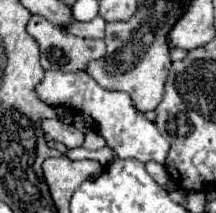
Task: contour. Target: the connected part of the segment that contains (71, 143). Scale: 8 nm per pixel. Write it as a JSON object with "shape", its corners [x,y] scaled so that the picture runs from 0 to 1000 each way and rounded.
{"shape":[[[199,563],[199,610],[218,648],[301,676],[310,695],[375,695],[394,667],[394,629],[366,620],[338,582],[292,582],[282,563]]]}

